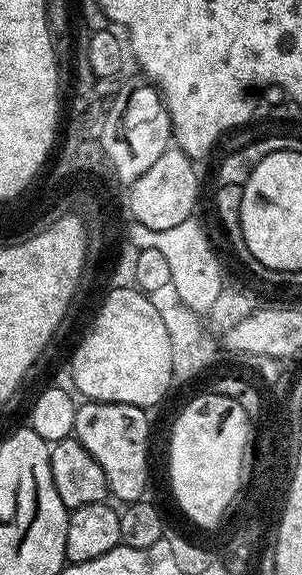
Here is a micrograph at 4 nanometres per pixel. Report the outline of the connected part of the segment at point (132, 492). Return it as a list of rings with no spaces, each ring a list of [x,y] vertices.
[[[90,399],[84,400],[75,411],[73,436],[93,459],[97,459],[97,463],[101,463],[110,496],[116,497],[114,500],[119,503],[137,501],[146,494],[143,492],[147,489],[147,444],[151,441],[147,413],[141,405]]]

